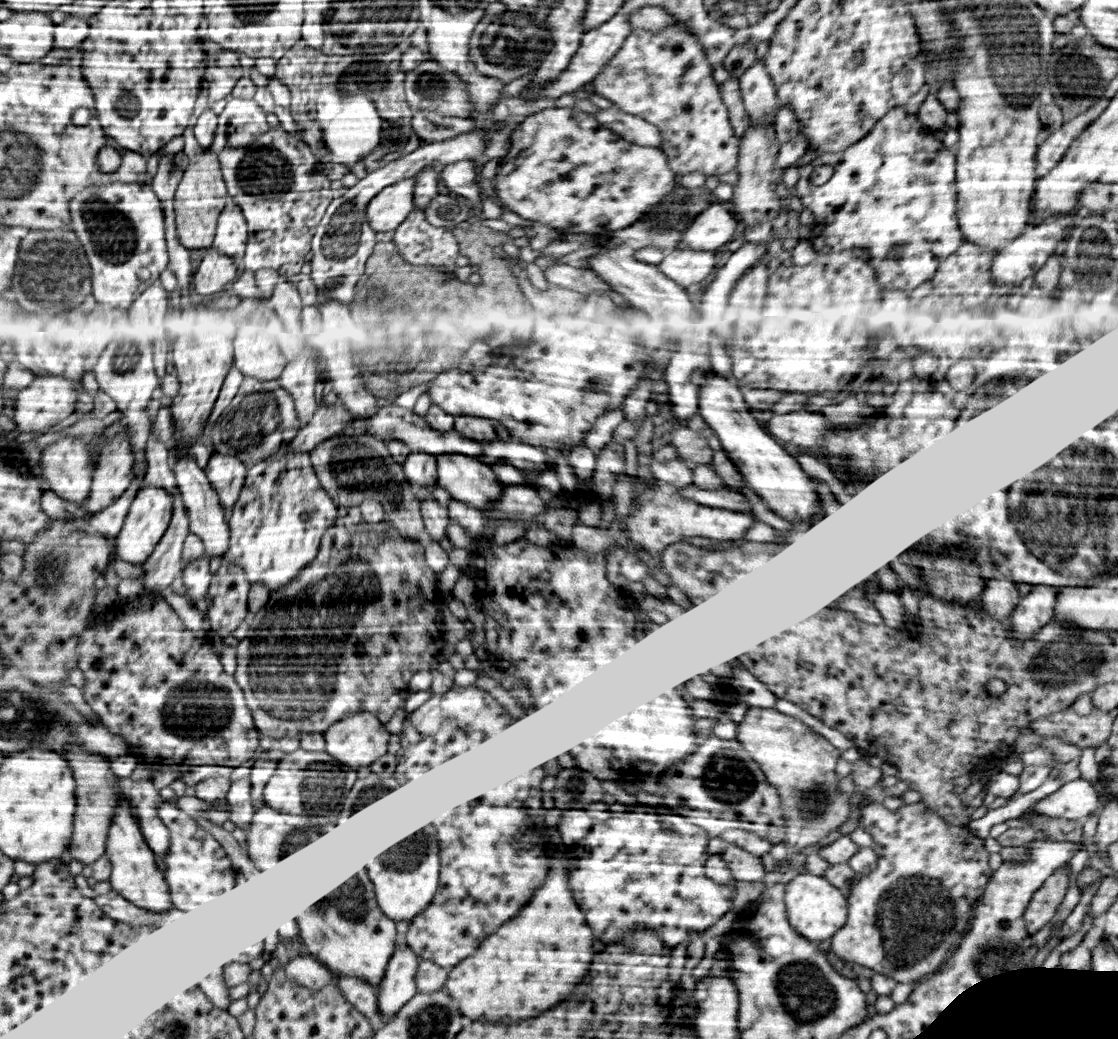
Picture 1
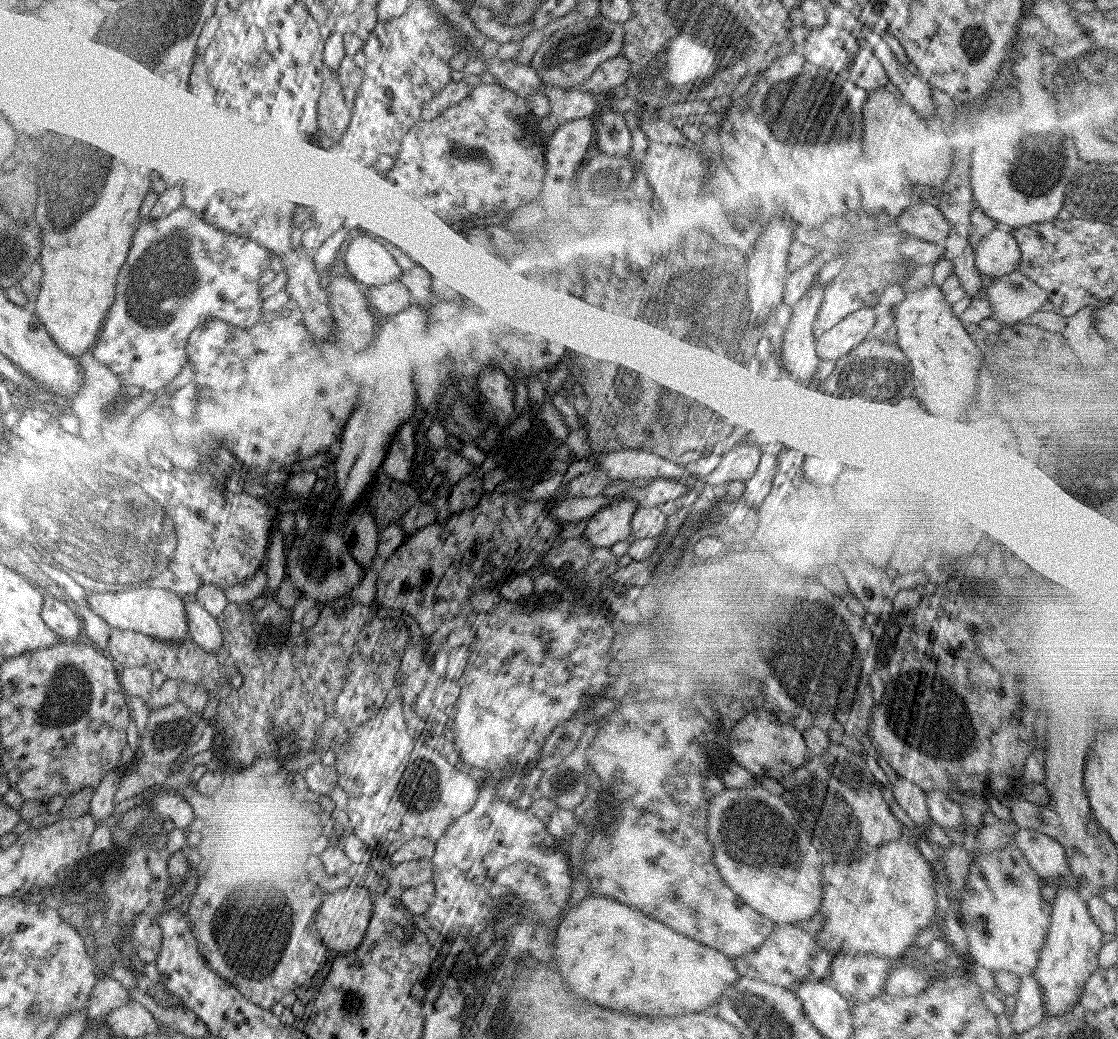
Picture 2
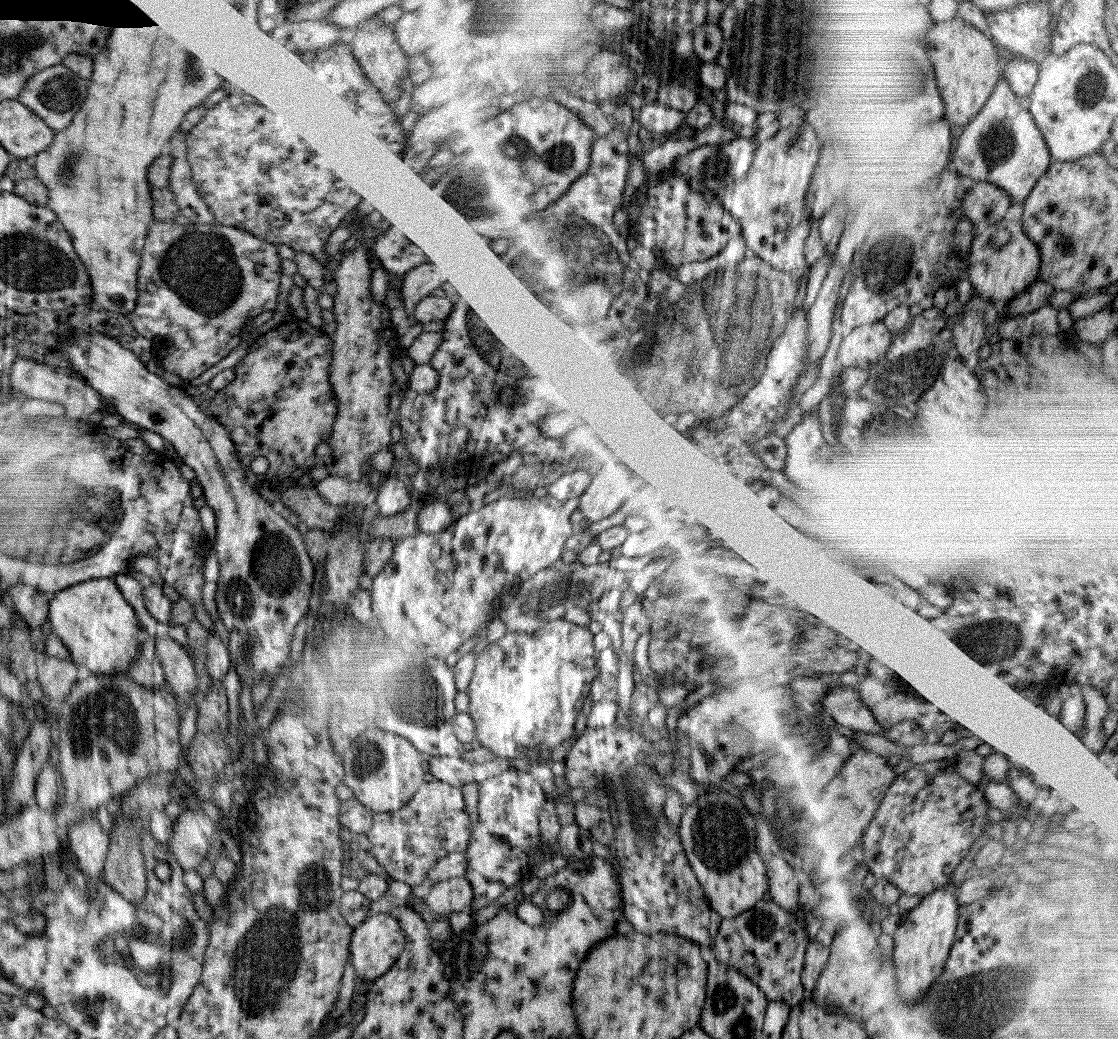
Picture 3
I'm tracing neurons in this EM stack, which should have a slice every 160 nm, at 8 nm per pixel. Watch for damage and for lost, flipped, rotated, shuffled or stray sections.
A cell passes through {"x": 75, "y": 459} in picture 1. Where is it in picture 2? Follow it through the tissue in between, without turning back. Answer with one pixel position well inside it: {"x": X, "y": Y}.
{"x": 1080, "y": 333}

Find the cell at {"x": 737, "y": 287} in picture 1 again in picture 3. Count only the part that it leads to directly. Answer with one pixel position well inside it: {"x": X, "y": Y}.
{"x": 273, "y": 170}

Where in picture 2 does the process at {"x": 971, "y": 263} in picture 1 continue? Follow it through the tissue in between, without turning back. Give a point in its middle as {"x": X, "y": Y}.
{"x": 101, "y": 384}

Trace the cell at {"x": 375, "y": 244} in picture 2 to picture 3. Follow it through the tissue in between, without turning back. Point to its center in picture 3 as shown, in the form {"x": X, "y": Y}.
{"x": 420, "y": 282}

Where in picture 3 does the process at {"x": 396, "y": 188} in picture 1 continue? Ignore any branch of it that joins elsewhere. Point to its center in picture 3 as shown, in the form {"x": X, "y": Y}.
{"x": 771, "y": 199}

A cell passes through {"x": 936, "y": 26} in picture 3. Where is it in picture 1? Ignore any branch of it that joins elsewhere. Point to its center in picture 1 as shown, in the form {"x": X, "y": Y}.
{"x": 200, "y": 198}

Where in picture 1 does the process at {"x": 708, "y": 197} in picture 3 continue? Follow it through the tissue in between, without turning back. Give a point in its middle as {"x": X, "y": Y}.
{"x": 423, "y": 245}

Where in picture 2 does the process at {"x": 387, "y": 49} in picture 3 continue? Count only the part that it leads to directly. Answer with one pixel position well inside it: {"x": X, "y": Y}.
{"x": 334, "y": 112}

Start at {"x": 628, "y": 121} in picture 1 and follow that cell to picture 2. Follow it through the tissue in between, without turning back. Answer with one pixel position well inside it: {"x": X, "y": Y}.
{"x": 453, "y": 94}

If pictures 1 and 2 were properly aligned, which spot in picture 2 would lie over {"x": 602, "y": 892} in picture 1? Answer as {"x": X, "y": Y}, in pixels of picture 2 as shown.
{"x": 539, "y": 892}

